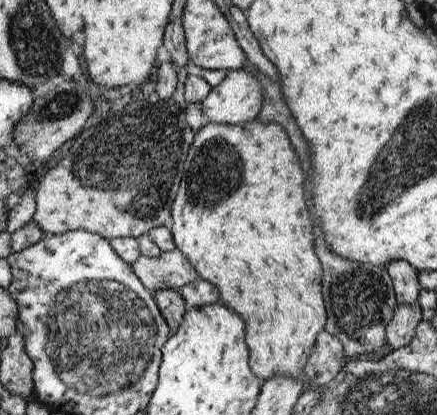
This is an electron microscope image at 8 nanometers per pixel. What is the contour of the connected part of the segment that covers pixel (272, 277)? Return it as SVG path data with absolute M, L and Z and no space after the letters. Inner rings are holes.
M258 117L250 121L239 124L223 124L204 121L203 125L193 134L193 140L188 148L185 160L183 161L182 177L178 192L176 192L174 201L170 206L170 215L172 227L170 229L175 248L179 249L190 262L190 265L196 270L197 277L211 284L214 284L219 293L219 301L224 305L232 307L246 323L245 344L249 349L248 365L255 376L261 381L267 380L272 376L280 374L281 376L290 376L295 378L301 375L303 365L310 355L317 333L323 330L326 323L327 313L322 297L320 297L320 263L312 251L312 221L306 211L304 203L304 173L300 169L298 157L292 151L288 137L284 133L284 128L274 122L261 122Z

